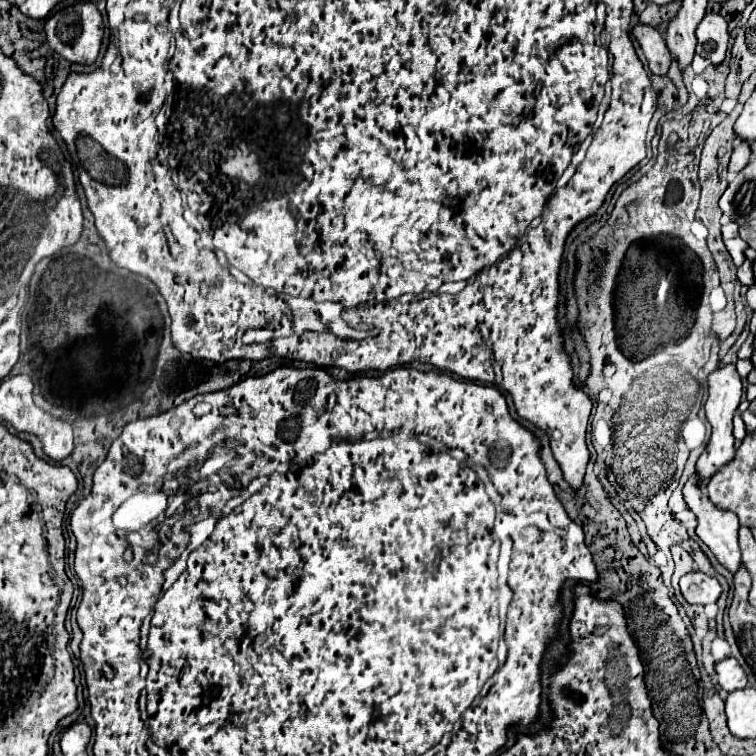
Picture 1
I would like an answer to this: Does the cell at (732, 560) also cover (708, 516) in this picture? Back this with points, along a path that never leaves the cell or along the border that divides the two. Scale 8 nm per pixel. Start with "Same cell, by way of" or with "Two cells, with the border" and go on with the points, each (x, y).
Same cell, by way of (730, 558)

